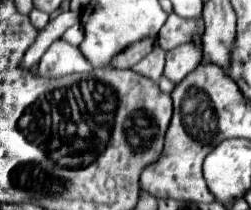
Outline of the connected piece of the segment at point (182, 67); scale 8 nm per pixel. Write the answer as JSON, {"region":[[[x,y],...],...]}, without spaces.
{"region":[[[187,43],[187,45],[179,45],[171,51],[167,51],[167,63],[165,63],[165,75],[173,81],[179,83],[183,77],[187,77],[199,63],[201,63],[201,47]]]}

